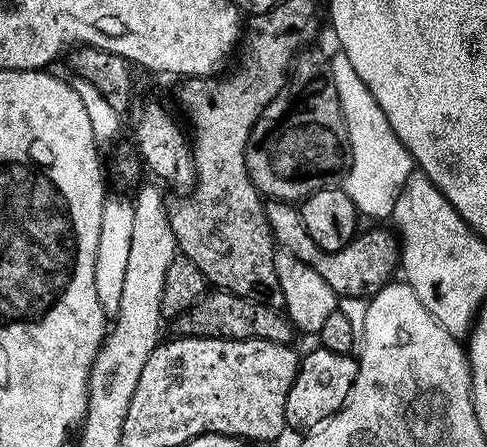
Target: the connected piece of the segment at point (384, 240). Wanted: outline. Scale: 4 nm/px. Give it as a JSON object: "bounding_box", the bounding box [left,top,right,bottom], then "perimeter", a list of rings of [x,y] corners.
{"bounding_box":[265,199,400,298],"perimeter":[[[267,199],[265,205],[268,226],[274,235],[275,245],[281,251],[292,254],[292,258],[300,258],[300,262],[312,266],[312,270],[316,270],[316,274],[320,274],[320,278],[324,278],[324,282],[332,286],[338,297],[369,298],[395,279],[400,268],[400,240],[393,231],[390,233],[388,229],[382,228],[386,226],[370,226],[374,228],[367,232],[359,231],[348,246],[344,246],[339,252],[329,252],[312,242],[312,234],[308,234],[304,226],[304,218],[297,203]]]}

